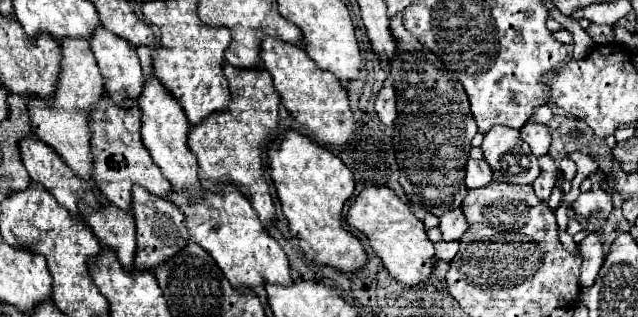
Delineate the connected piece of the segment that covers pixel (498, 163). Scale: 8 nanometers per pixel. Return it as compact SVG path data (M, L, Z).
M494 126L482 142L484 160L492 168L492 180L508 184L532 184L538 174L538 158L530 154L526 142L522 142L518 130L506 126Z

